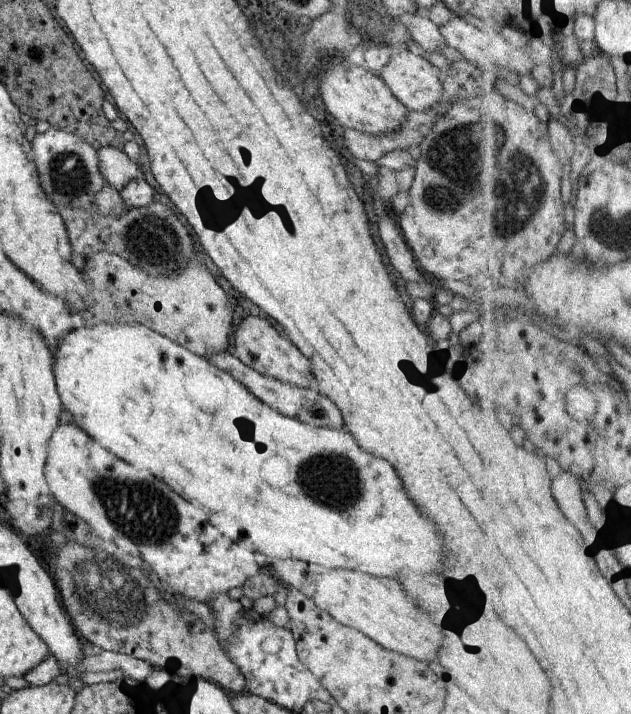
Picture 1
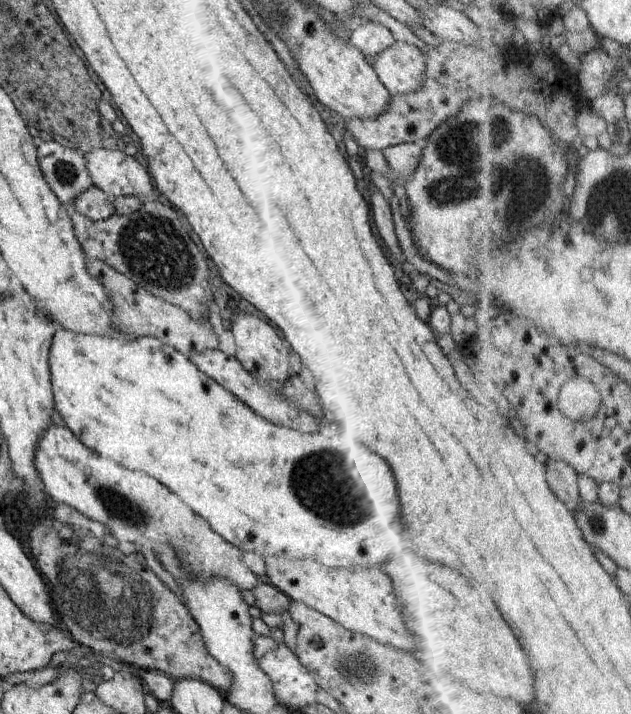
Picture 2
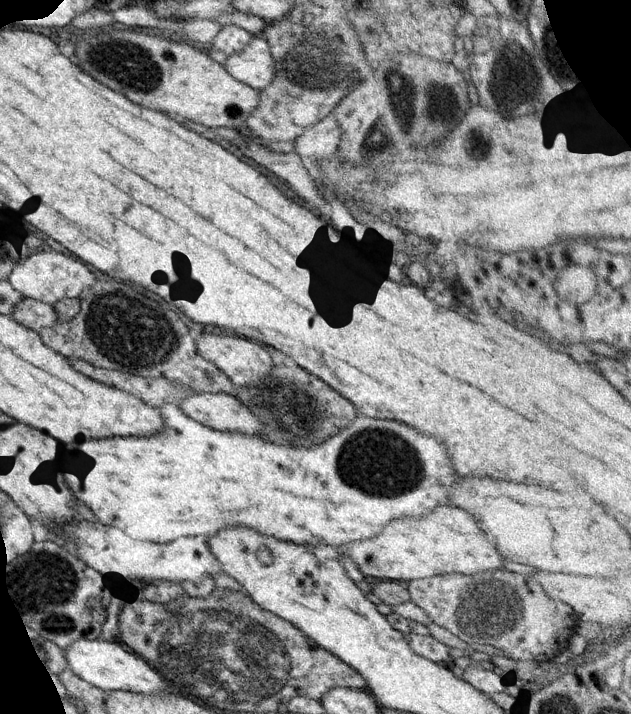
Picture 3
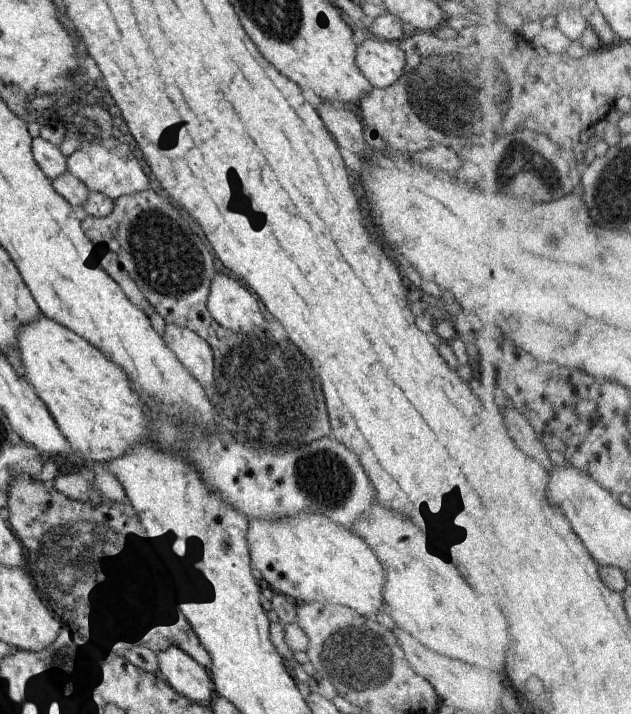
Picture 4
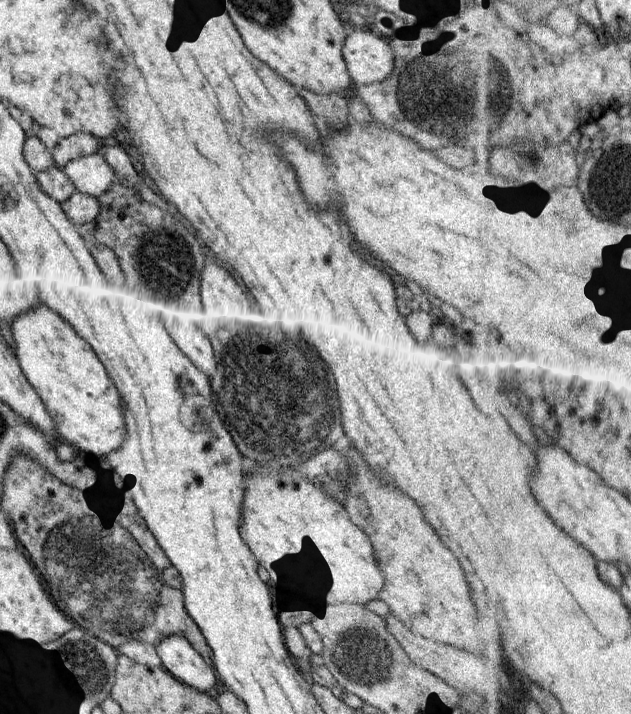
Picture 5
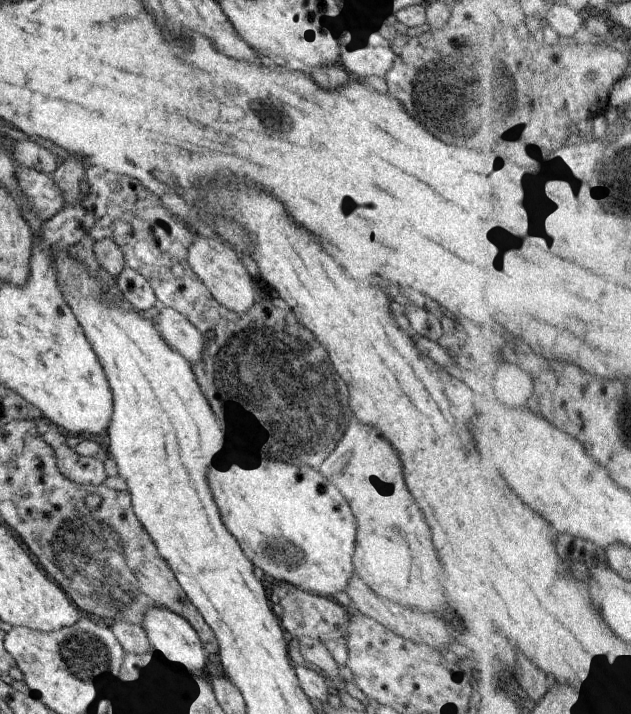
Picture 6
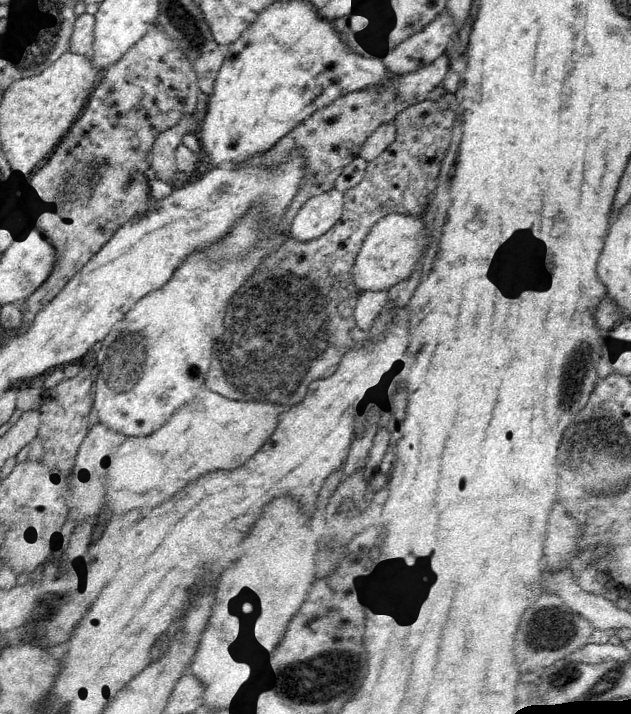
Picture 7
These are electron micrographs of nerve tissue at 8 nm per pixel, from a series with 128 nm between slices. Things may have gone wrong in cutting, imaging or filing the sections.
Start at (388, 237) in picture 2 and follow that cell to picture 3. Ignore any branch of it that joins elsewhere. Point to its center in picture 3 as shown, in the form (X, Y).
(291, 168)

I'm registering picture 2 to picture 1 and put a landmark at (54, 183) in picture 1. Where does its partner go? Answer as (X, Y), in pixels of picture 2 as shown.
(56, 189)

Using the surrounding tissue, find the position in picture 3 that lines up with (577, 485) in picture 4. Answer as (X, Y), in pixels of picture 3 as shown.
(607, 355)

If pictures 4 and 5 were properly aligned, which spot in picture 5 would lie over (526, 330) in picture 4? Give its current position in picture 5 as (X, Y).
(521, 330)

